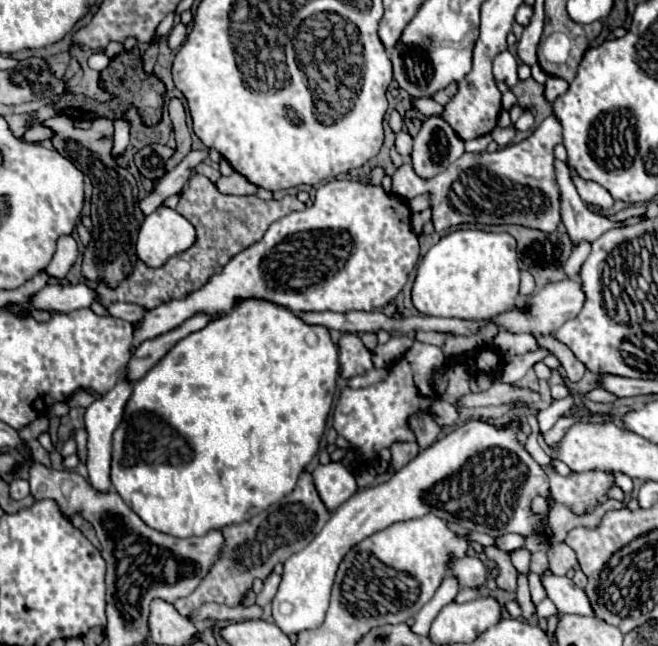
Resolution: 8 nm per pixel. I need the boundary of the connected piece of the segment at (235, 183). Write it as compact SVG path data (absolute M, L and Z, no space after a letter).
M232 173L230 177L220 177L216 181L216 189L220 193L230 193L230 195L252 195L254 193L254 185L240 173Z

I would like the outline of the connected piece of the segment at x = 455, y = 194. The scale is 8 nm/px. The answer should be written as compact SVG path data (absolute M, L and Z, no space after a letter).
M550 115L542 121L542 125L536 129L528 139L508 145L504 149L498 149L494 153L482 151L482 153L464 153L458 161L454 161L442 175L436 175L430 181L418 179L414 175L414 169L410 165L402 165L392 175L392 191L396 195L402 195L406 199L422 195L428 191L432 195L432 223L438 233L466 223L480 223L480 225L522 225L530 229L538 229L544 233L556 231L556 227L562 221L562 203L560 203L560 189L556 181L554 171L554 147L562 143L562 127L560 123Z

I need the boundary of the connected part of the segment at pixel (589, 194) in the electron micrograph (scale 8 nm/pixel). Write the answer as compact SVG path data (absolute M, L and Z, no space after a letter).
M576 177L574 185L576 185L576 189L578 189L584 203L594 203L594 205L598 205L602 209L610 209L616 203L614 197L602 185L598 185L594 181L586 181L582 177Z

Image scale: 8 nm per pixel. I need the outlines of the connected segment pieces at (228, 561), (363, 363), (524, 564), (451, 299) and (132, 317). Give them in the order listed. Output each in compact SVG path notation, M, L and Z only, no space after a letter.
M302 471L298 477L298 485L292 493L288 493L282 501L270 505L266 511L258 513L246 523L228 525L222 529L224 535L224 547L220 549L220 555L208 575L202 579L202 583L184 599L178 599L174 603L176 611L184 617L188 617L192 611L196 611L204 603L224 603L224 605L238 605L246 591L252 587L252 581L266 579L276 563L284 563L290 555L304 549L316 535L322 531L326 521L330 519L330 511L322 503L318 491L314 489L312 475L308 471Z
M344 335L338 343L340 351L340 367L342 367L342 377L350 379L354 375L362 375L364 371L372 369L372 359L370 351L360 343L356 335Z
M516 549L516 551L510 551L511 562L518 572L526 573L530 566L530 553L526 549Z
M460 229L442 237L422 257L412 287L412 303L424 315L488 319L516 305L518 283L520 269L516 263L516 243L512 235Z
M112 303L108 307L108 315L116 317L116 319L124 319L128 323L136 323L142 317L142 309L134 307L130 303Z

